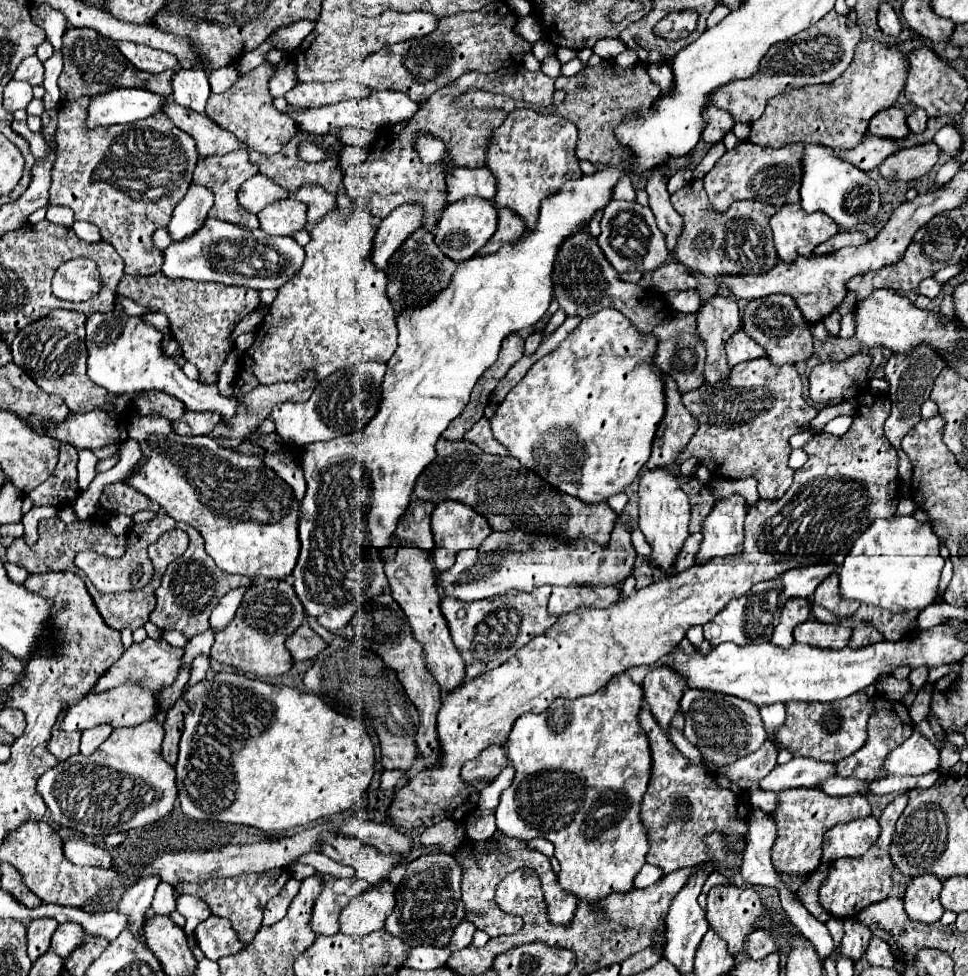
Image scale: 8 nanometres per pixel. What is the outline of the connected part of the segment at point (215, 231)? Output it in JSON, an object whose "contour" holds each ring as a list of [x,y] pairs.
{"contour":[[[207,219],[205,227],[185,239],[185,243],[171,243],[163,255],[161,271],[173,279],[219,281],[225,285],[243,285],[251,289],[279,289],[299,269],[305,259],[303,247],[293,237],[271,237],[261,229],[247,231],[233,223]]]}

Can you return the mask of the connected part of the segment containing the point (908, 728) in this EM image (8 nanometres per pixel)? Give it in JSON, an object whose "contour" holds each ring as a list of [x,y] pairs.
{"contour":[[[879,697],[875,701],[875,711],[873,711],[873,715],[869,717],[869,723],[867,723],[867,741],[865,741],[865,745],[855,755],[849,755],[849,757],[837,761],[837,775],[857,777],[857,779],[863,779],[863,781],[873,781],[873,779],[883,777],[881,761],[885,761],[885,755],[891,749],[899,747],[911,735],[911,731],[913,731],[913,725],[911,725],[911,717],[909,717],[907,707],[903,703]]]}

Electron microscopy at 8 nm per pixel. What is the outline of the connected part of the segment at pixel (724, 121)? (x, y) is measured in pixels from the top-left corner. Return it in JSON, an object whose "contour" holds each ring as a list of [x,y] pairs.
{"contour":[[[713,105],[705,107],[705,117],[703,119],[705,119],[703,141],[711,143],[711,145],[719,143],[725,137],[725,133],[729,133],[731,127],[733,127],[733,117],[727,111],[717,109]]]}

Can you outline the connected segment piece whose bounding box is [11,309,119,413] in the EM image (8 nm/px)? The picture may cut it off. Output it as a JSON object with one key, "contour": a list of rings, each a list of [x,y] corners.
{"contour":[[[53,309],[47,317],[25,325],[13,339],[13,363],[17,363],[41,389],[59,395],[71,413],[89,413],[93,409],[115,411],[117,397],[97,387],[85,373],[85,315],[67,309]]]}

